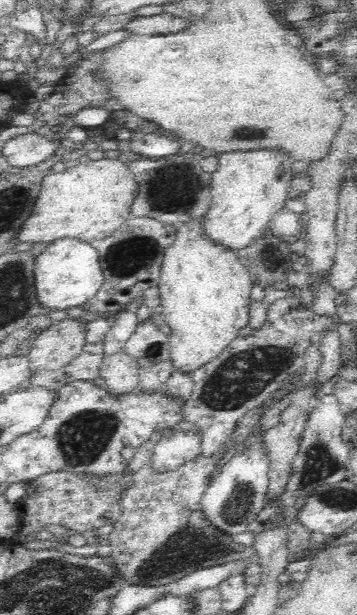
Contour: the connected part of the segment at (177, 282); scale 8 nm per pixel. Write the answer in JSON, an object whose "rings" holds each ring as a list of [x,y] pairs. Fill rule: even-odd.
{"rings":[[[204,214],[190,217],[177,225],[174,240],[165,248],[159,274],[159,310],[172,331],[169,341],[174,368],[191,373],[201,364],[218,356],[222,349],[238,337],[239,331],[248,325],[250,301],[257,295],[257,288],[239,251],[210,239],[210,235],[204,231]]]}

